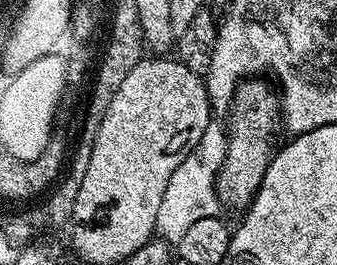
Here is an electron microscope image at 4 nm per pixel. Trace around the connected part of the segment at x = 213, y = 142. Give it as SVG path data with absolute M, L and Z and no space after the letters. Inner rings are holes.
M219 121L208 123L206 132L202 132L202 140L192 149L190 156L174 168L174 176L170 176L170 184L166 184L166 193L162 195L162 205L158 208L156 234L161 239L175 244L198 220L217 217L221 213L220 193L216 190L216 174L224 163L228 140L226 130Z

